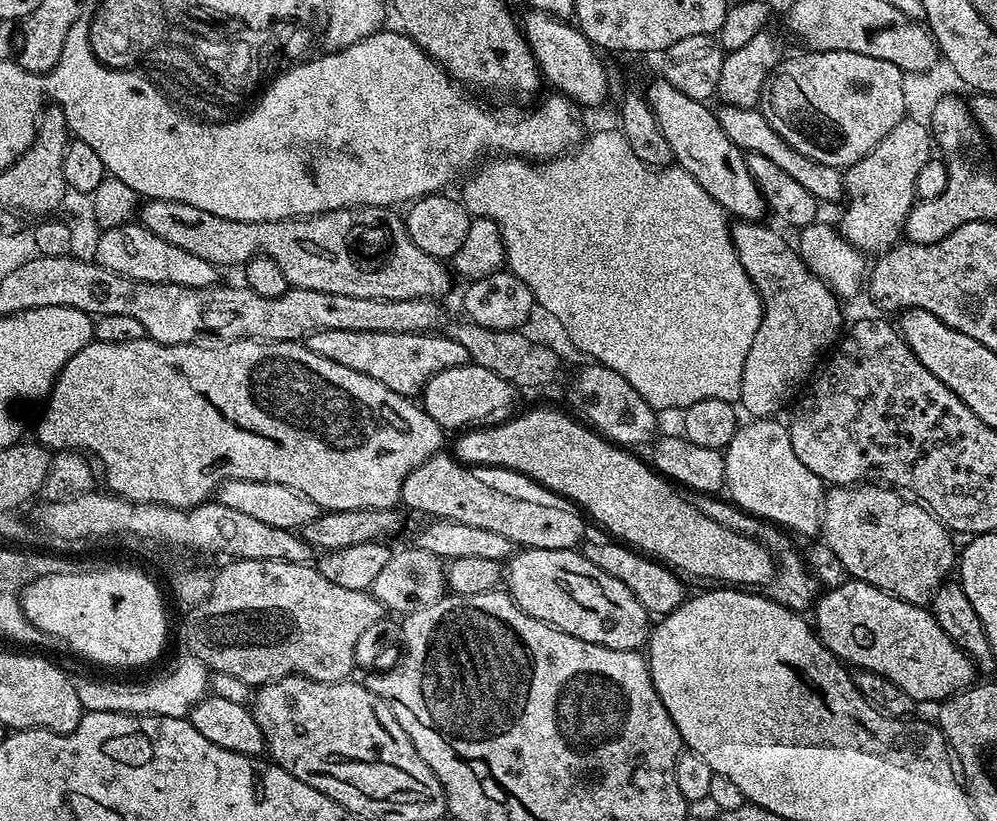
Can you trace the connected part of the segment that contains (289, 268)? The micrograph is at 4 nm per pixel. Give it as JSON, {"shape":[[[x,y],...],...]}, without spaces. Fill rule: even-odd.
{"shape":[[[145,199],[138,208],[138,220],[144,227],[158,234],[170,246],[178,246],[221,269],[231,264],[243,266],[255,256],[268,256],[282,270],[286,282],[302,290],[322,290],[326,294],[346,294],[350,298],[382,298],[383,300],[436,300],[452,288],[452,276],[445,261],[418,250],[404,229],[404,221],[395,216],[392,208],[343,208],[330,210],[317,216],[302,216],[294,220],[267,220],[266,222],[242,222],[210,214],[210,210],[198,210],[177,200]]]}

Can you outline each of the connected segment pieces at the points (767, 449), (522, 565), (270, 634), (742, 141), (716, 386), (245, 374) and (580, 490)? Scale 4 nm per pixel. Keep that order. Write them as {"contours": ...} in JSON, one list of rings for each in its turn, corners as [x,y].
{"contours":[[[[752,418],[747,421],[749,424],[741,423],[737,427],[734,438],[730,438],[728,447],[723,449],[727,495],[745,512],[770,520],[785,530],[801,532],[804,536],[815,532],[817,535],[822,528],[826,485],[798,462],[798,454],[794,454],[794,446],[790,446],[787,423],[778,421]]],[[[520,548],[506,564],[506,591],[523,612],[530,613],[542,622],[553,624],[566,634],[574,634],[574,638],[582,638],[582,642],[594,642],[598,646],[631,652],[643,649],[647,645],[650,635],[649,612],[644,609],[642,602],[638,602],[638,598],[634,598],[634,594],[625,584],[618,582],[618,578],[606,574],[606,570],[598,570],[594,562],[584,557],[583,551],[570,548]]],[[[233,559],[231,562],[228,562],[228,565],[225,566],[224,569],[221,570],[220,573],[215,573],[212,587],[209,590],[209,597],[206,598],[204,602],[198,605],[194,609],[187,610],[186,618],[184,620],[184,640],[188,643],[187,651],[191,653],[191,655],[197,656],[202,663],[207,666],[212,672],[221,672],[222,674],[234,674],[234,678],[242,678],[242,682],[246,682],[247,684],[253,686],[259,686],[261,684],[269,684],[270,682],[274,682],[275,680],[281,680],[282,678],[286,678],[287,676],[294,675],[302,675],[306,678],[310,678],[311,680],[317,680],[318,682],[326,682],[327,684],[336,684],[340,680],[347,680],[353,674],[352,672],[352,664],[355,665],[357,663],[356,658],[356,647],[358,646],[358,642],[364,639],[365,636],[369,635],[373,631],[372,627],[375,626],[376,623],[380,620],[380,615],[385,615],[386,609],[380,605],[379,602],[376,601],[372,597],[371,591],[368,590],[346,590],[346,586],[338,586],[338,582],[330,582],[324,575],[321,574],[319,567],[313,566],[312,564],[295,564],[294,562],[274,562],[273,560],[238,560]]],[[[726,104],[717,107],[715,113],[730,142],[738,145],[745,154],[753,152],[770,158],[770,162],[775,162],[785,174],[790,174],[790,178],[795,178],[805,190],[810,190],[810,194],[814,194],[814,198],[821,205],[836,203],[839,205],[845,199],[844,172],[834,166],[814,162],[814,158],[806,158],[806,154],[798,154],[798,150],[794,150],[794,146],[790,146],[786,138],[782,138],[782,134],[774,131],[756,108],[739,108]]],[[[612,128],[605,132],[596,132],[593,136],[591,133],[575,150],[543,162],[506,155],[485,159],[463,181],[464,189],[458,192],[458,199],[469,216],[490,218],[495,222],[502,234],[507,271],[522,278],[522,282],[530,286],[533,301],[550,310],[562,322],[575,351],[580,354],[585,352],[589,361],[605,364],[610,370],[622,374],[622,378],[626,378],[626,382],[630,382],[630,386],[634,386],[634,390],[642,394],[642,398],[651,408],[686,409],[694,402],[702,402],[706,398],[718,398],[722,402],[739,401],[742,366],[746,366],[746,354],[750,354],[754,334],[758,334],[764,308],[760,304],[756,287],[750,282],[746,270],[742,270],[742,262],[738,262],[738,254],[732,241],[730,217],[724,207],[714,202],[714,198],[710,198],[710,194],[706,194],[706,190],[702,190],[702,186],[698,186],[696,179],[684,168],[653,168],[652,165],[642,162],[642,158],[638,158],[638,154],[630,150],[630,142],[626,142],[624,133]]],[[[93,339],[92,343],[85,346],[82,350],[78,350],[78,354],[74,354],[74,358],[70,358],[70,362],[66,362],[64,369],[58,374],[58,378],[54,382],[52,391],[46,397],[48,405],[44,408],[44,413],[40,416],[40,421],[36,424],[35,439],[43,444],[49,450],[79,450],[84,454],[91,454],[104,467],[104,476],[102,472],[102,480],[106,485],[107,491],[113,496],[120,496],[124,500],[131,500],[134,504],[164,504],[167,508],[196,508],[199,504],[206,504],[213,499],[214,493],[223,480],[265,480],[266,482],[278,482],[282,486],[290,486],[295,492],[306,494],[306,498],[310,498],[317,506],[326,512],[337,512],[338,510],[378,510],[379,508],[396,508],[401,503],[400,495],[402,494],[402,486],[406,482],[406,478],[418,466],[422,466],[422,462],[426,462],[431,456],[437,455],[441,451],[440,448],[444,444],[445,429],[438,426],[438,422],[434,422],[434,418],[430,418],[430,414],[426,414],[426,410],[415,399],[398,394],[394,390],[390,390],[390,386],[382,386],[382,382],[370,378],[370,374],[358,374],[358,370],[350,370],[350,366],[342,366],[338,362],[330,362],[330,358],[322,358],[322,354],[314,354],[314,350],[310,350],[307,343],[297,342],[295,340],[283,340],[282,342],[261,342],[259,340],[230,340],[227,342],[216,342],[209,346],[207,343],[198,344],[159,344],[150,339],[139,340],[138,342],[102,342]]],[[[552,408],[522,412],[503,424],[465,431],[456,444],[455,459],[469,466],[509,468],[537,480],[544,488],[578,505],[591,519],[593,516],[612,535],[609,537],[663,562],[677,573],[689,572],[728,586],[764,586],[775,576],[772,555],[758,541],[726,530],[714,518],[706,518],[687,495],[679,496],[655,467],[631,456],[627,447],[613,444],[591,427],[575,424]]]]}

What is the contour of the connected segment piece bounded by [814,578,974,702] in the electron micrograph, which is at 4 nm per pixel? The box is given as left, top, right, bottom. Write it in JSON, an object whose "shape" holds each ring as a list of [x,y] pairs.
{"shape":[[[849,578],[844,585],[827,589],[817,599],[814,615],[816,615],[814,627],[820,641],[841,662],[853,669],[865,668],[881,678],[890,678],[894,686],[906,690],[906,694],[910,694],[910,698],[914,698],[917,702],[924,700],[943,702],[948,697],[963,692],[965,688],[971,688],[974,683],[972,677],[974,665],[971,658],[949,638],[946,630],[942,630],[942,626],[938,626],[938,622],[927,607],[900,600],[880,588]]]}

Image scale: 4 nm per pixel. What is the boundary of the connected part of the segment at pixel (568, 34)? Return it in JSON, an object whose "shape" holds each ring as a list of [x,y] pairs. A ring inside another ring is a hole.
{"shape":[[[528,10],[525,13],[524,20],[522,16],[524,40],[534,54],[541,77],[547,83],[549,80],[559,95],[568,97],[573,104],[584,110],[596,108],[604,99],[609,99],[608,69],[605,61],[600,61],[601,53],[596,45],[591,44],[579,28],[568,20],[559,20],[539,10]]]}

